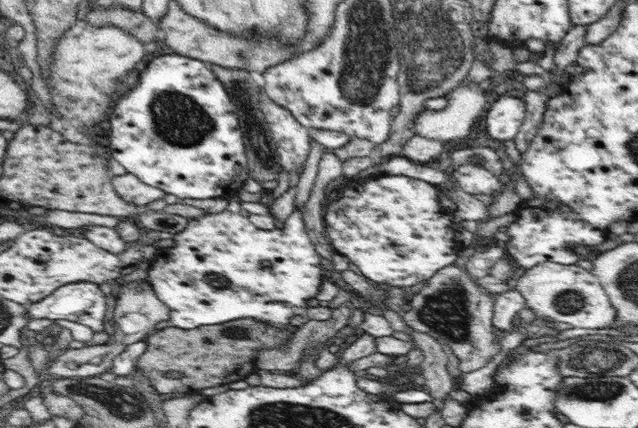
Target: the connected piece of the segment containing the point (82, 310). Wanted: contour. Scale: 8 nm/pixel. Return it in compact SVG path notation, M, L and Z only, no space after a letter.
M73 282L57 288L52 294L26 306L30 320L49 318L61 321L79 322L93 332L109 330L104 322L106 295L96 283Z

